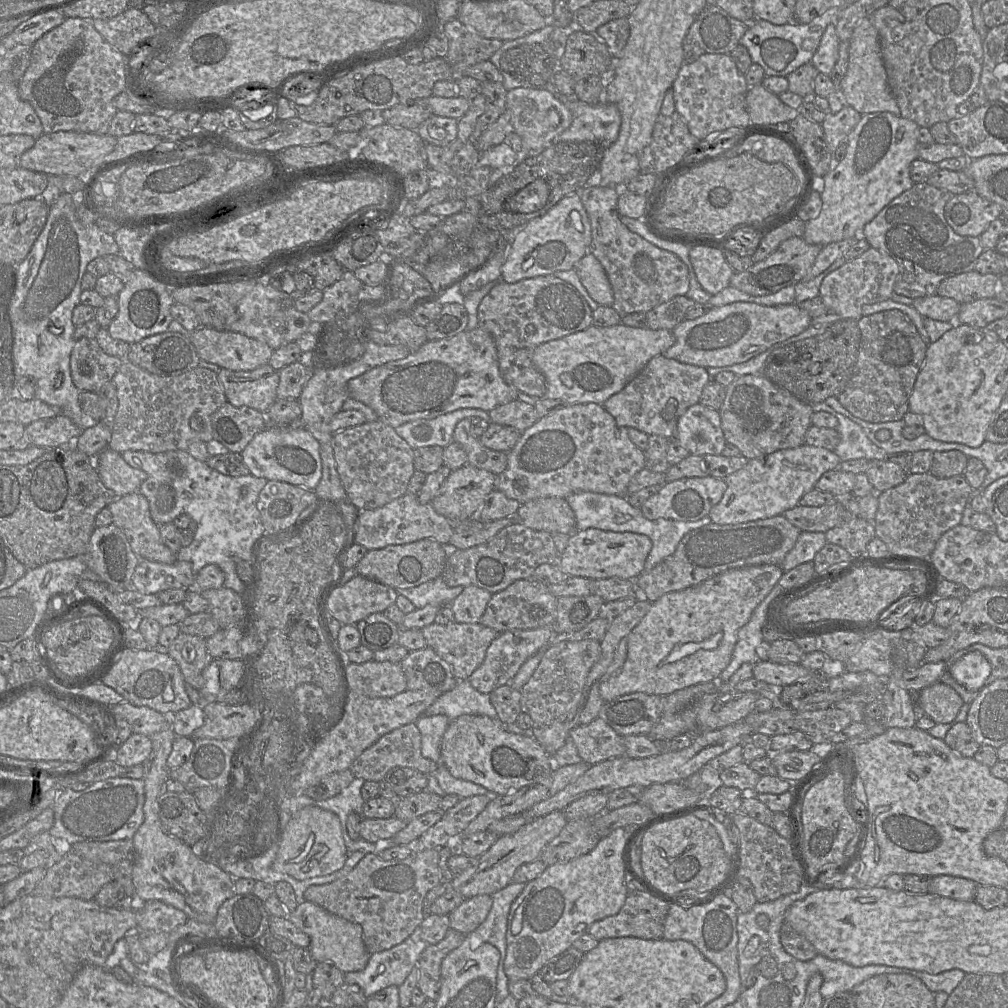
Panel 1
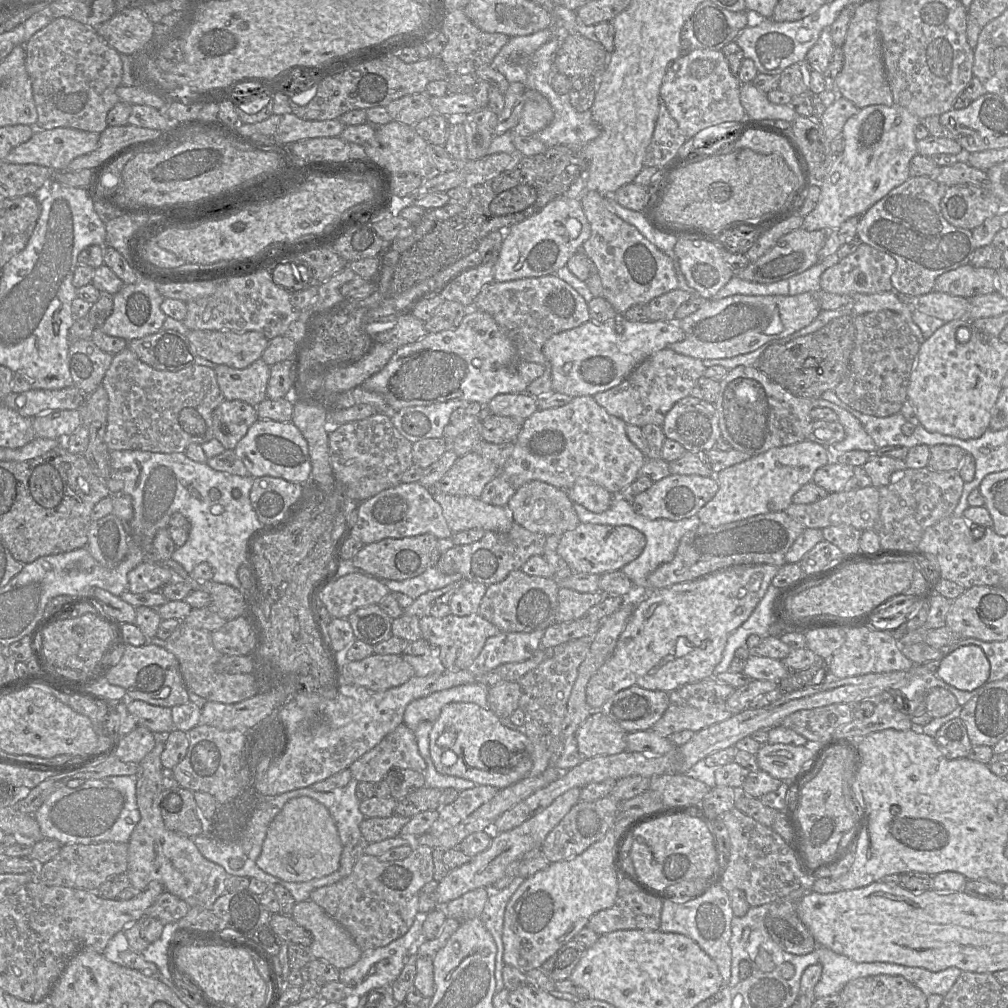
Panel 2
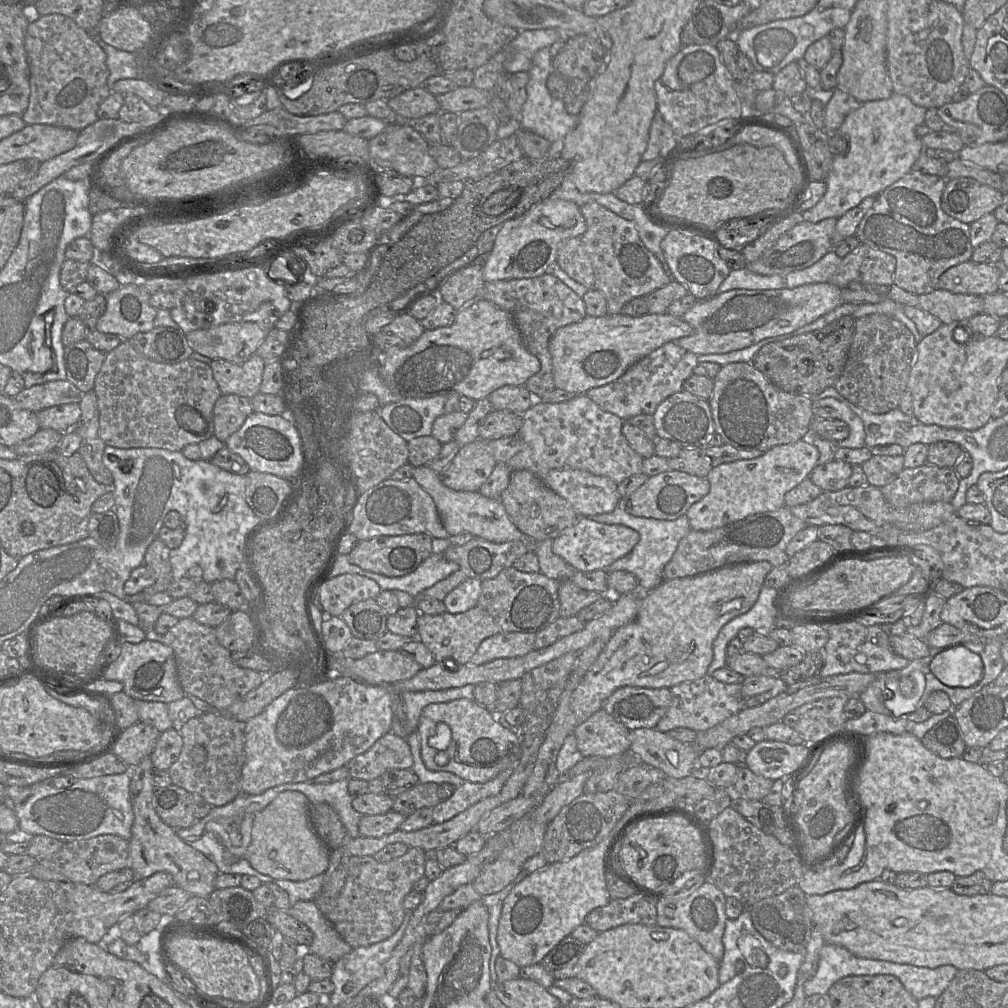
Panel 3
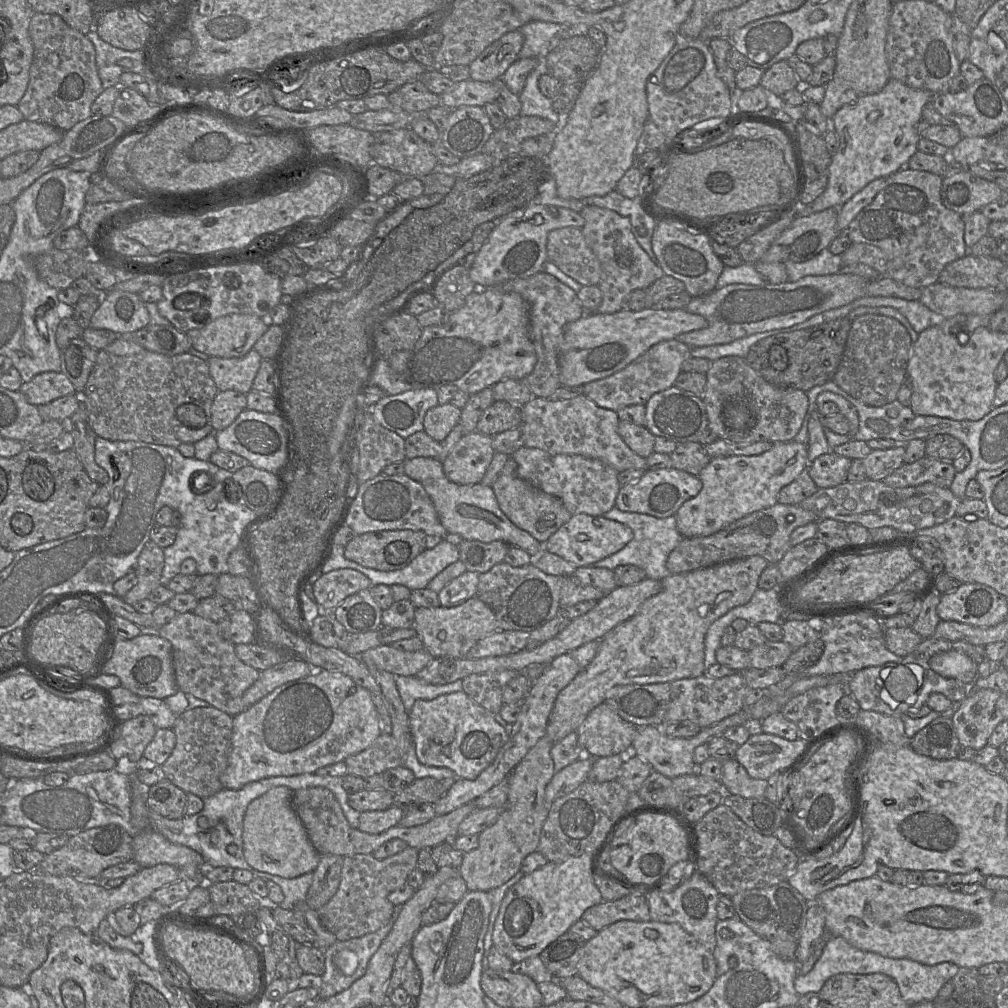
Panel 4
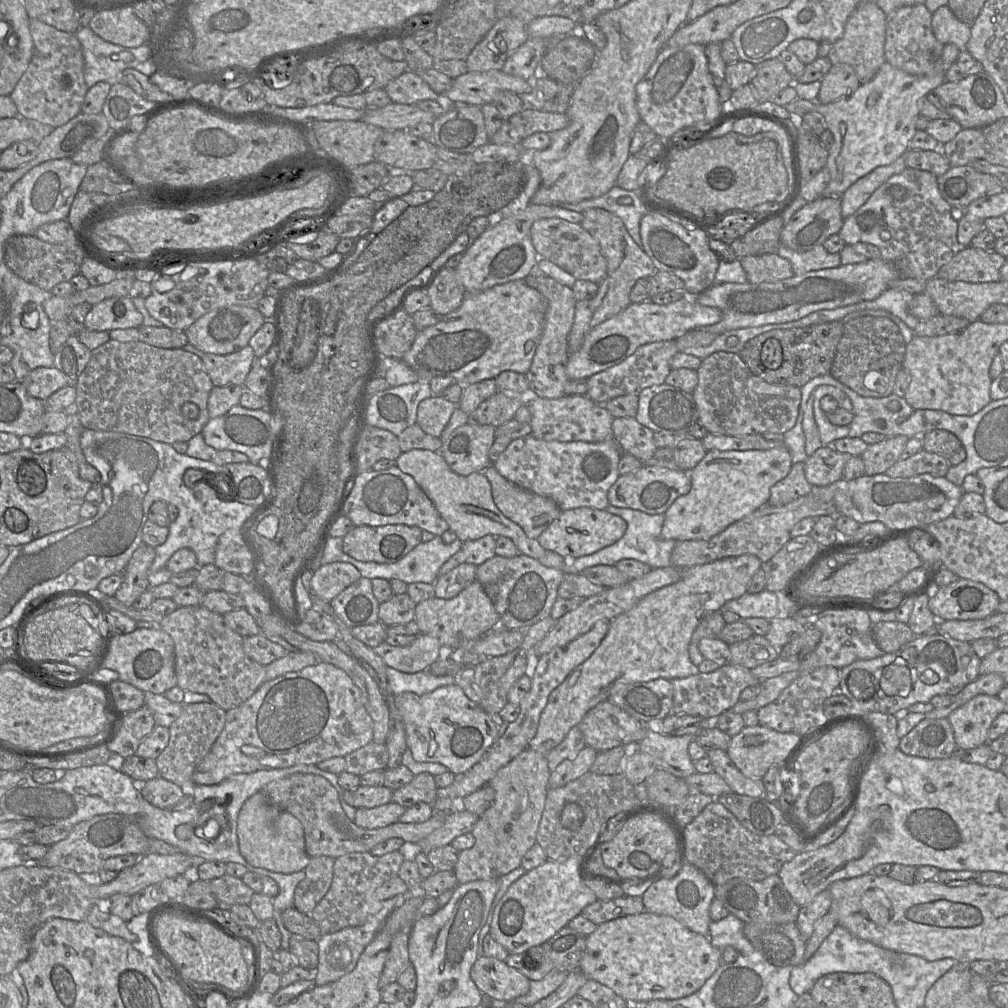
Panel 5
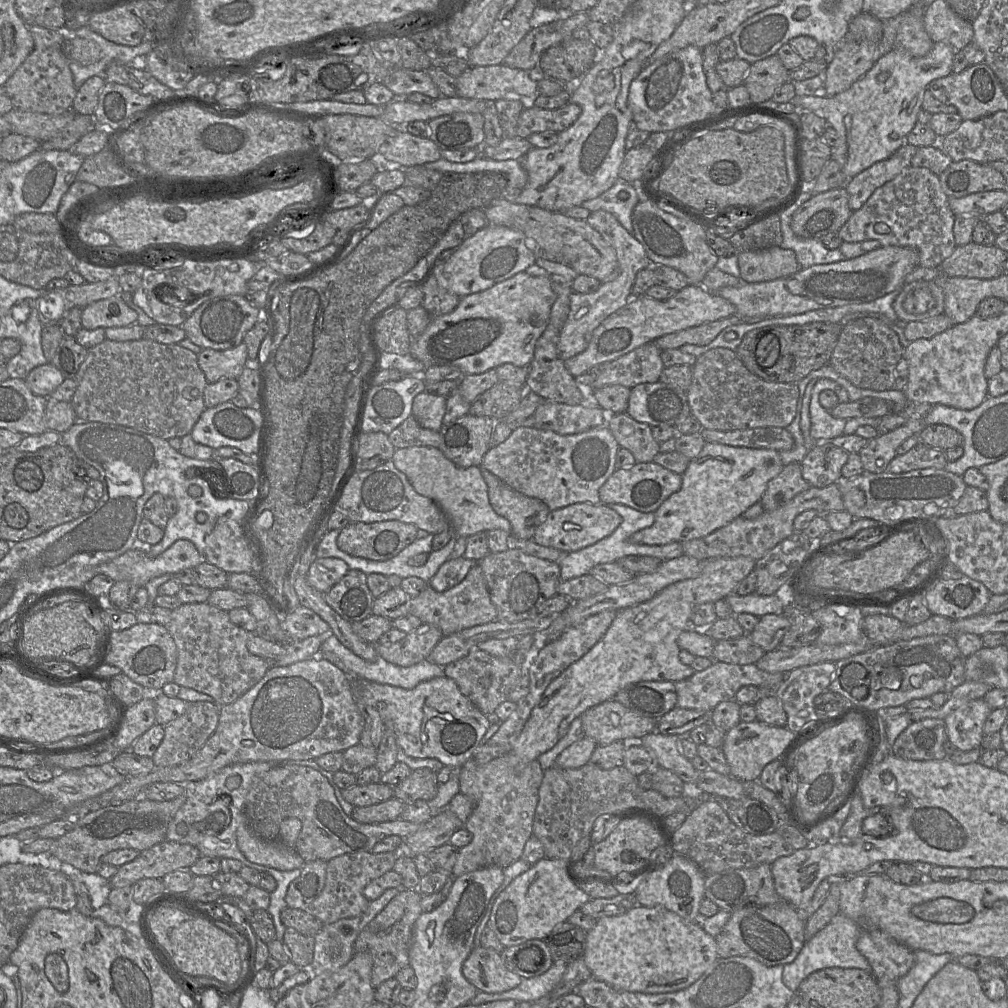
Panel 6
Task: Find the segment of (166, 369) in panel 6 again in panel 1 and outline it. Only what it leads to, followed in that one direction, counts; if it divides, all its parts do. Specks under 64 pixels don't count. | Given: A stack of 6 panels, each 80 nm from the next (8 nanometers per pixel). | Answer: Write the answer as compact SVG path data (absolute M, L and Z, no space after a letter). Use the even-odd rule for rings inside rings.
M124 359L112 381L116 386L118 409L113 419L109 449L118 453L187 451L192 442L207 443L214 439L212 415L227 402L214 371L196 367L177 376L159 376Z

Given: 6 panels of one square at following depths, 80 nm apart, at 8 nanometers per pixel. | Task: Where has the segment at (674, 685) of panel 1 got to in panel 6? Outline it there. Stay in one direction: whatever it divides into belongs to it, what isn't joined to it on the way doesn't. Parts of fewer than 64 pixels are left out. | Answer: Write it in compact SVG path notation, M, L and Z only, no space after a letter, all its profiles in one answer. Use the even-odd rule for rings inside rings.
M745 556L701 561L704 561L704 568L696 578L671 584L646 602L617 611L604 636L547 686L515 740L511 753L522 762L537 759L566 734L576 717L592 706L613 699L629 684L640 681L677 682L695 673L691 666L680 661L677 643L684 630L694 630L691 621L693 608L735 593L739 583L754 570L756 564L756 560Z

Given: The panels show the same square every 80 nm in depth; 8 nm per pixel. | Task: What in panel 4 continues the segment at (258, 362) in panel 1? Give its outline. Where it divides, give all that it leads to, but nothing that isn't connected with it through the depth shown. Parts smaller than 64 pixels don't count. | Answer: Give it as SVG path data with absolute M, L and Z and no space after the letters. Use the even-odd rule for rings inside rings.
M229 314L186 334L194 349L209 357L245 356L267 331L269 321L249 314Z

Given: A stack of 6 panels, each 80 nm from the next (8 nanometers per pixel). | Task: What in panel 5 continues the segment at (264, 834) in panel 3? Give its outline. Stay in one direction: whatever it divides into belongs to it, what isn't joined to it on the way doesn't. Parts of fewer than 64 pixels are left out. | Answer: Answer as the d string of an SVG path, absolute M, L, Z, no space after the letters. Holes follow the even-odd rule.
M264 791L252 795L242 805L237 819L237 837L241 855L254 867L290 874L304 870L309 864L301 822L273 806Z

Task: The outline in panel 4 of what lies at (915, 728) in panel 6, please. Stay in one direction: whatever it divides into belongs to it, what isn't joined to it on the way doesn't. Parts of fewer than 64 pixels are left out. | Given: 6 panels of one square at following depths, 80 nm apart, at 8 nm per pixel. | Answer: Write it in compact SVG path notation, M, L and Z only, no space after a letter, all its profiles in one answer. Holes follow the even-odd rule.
M950 717L931 721L909 740L909 744L916 753L939 760L957 758L961 748Z

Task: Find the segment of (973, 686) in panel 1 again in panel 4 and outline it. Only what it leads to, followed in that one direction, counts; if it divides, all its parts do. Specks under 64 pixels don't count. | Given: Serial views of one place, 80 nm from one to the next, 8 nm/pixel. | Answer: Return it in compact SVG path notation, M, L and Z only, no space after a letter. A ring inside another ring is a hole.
M957 650L935 654L929 665L942 677L963 682L972 682L977 674L977 664L968 655Z

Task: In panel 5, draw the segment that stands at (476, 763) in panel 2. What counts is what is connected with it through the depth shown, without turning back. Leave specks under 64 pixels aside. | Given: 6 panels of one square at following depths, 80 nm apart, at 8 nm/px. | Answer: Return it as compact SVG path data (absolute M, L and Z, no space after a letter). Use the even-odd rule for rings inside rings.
M456 683L422 695L403 692L394 695L394 702L413 758L418 762L443 764L454 775L468 771L499 737L498 726L489 714L471 701Z

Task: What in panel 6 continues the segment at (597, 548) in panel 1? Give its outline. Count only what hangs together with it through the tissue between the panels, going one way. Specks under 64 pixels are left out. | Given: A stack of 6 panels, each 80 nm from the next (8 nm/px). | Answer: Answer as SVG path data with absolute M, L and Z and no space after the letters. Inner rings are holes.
M575 503L550 511L546 520L538 526L532 540L542 546L552 547L570 553L590 546L609 536L619 526L622 517L607 504Z

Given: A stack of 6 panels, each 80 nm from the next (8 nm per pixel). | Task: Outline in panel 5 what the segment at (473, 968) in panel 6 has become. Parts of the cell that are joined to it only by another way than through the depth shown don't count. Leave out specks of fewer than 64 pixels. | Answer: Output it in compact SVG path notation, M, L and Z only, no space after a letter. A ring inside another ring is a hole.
M485 955L475 961L471 978L485 997L505 1002L527 994L531 981L505 961Z

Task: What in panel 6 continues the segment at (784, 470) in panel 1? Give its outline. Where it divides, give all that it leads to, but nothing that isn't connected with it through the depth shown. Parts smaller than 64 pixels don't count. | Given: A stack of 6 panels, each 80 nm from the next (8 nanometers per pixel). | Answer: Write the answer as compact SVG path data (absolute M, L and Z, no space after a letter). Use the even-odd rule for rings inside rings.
M705 443L700 454L692 459L682 476L681 488L670 495L654 511L655 521L647 528L641 529L630 536L630 541L645 545L664 545L672 542L685 542L703 538L715 530L729 524L741 516L749 507L760 502L768 482L783 469L778 451L773 449L757 449L729 446L719 443Z

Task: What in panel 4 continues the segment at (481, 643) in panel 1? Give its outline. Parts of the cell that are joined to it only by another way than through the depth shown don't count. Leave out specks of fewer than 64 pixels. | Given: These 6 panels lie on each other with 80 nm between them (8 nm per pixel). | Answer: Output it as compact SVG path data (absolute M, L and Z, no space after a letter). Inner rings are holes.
M474 596L454 607L420 607L415 609L414 629L424 648L434 657L465 658L482 638L497 631L498 621L491 608Z

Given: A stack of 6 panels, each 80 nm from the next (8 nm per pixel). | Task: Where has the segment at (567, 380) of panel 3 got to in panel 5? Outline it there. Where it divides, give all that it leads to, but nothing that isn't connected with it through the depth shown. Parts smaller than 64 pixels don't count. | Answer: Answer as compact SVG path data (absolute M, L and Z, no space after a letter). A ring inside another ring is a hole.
M695 297L658 305L652 301L630 303L623 311L595 326L585 337L580 349L568 356L566 373L569 380L587 379L592 375L621 363L645 344L676 340L686 332L715 324L722 319L716 307L699 304Z

